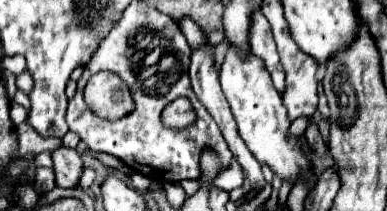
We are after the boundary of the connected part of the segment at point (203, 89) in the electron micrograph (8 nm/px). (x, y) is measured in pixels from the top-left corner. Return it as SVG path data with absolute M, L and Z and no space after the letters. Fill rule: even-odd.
M207 44L207 48L195 50L195 52L191 54L191 68L189 68L191 88L193 88L195 96L199 98L199 102L207 108L207 112L213 116L213 120L215 120L215 122L217 122L217 126L221 128L221 134L223 134L223 138L225 138L225 142L227 142L229 150L233 152L233 158L239 162L239 166L241 166L241 170L243 170L245 178L249 180L251 190L259 194L259 192L263 190L263 186L265 186L265 178L263 178L263 172L261 172L261 164L259 164L259 162L251 156L249 148L247 148L247 146L245 146L245 142L239 138L237 124L235 124L235 120L233 120L233 114L231 114L231 110L229 110L229 104L227 104L227 100L225 100L225 96L223 96L223 92L221 92L219 80L217 80L219 72L217 72L217 66L215 66L215 62L213 62L213 58L211 58L211 50L213 50L213 46L211 46L211 44Z

